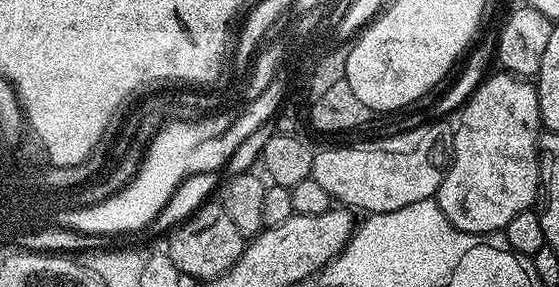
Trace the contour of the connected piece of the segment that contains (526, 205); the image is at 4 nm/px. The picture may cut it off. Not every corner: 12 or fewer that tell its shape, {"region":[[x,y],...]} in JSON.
{"region":[[507,71],[462,106],[438,194],[501,232],[540,191],[535,84]]}

